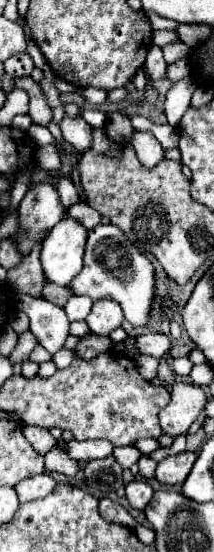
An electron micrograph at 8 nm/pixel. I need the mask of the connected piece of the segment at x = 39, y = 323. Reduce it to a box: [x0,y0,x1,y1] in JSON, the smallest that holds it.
[17,294,69,354]

